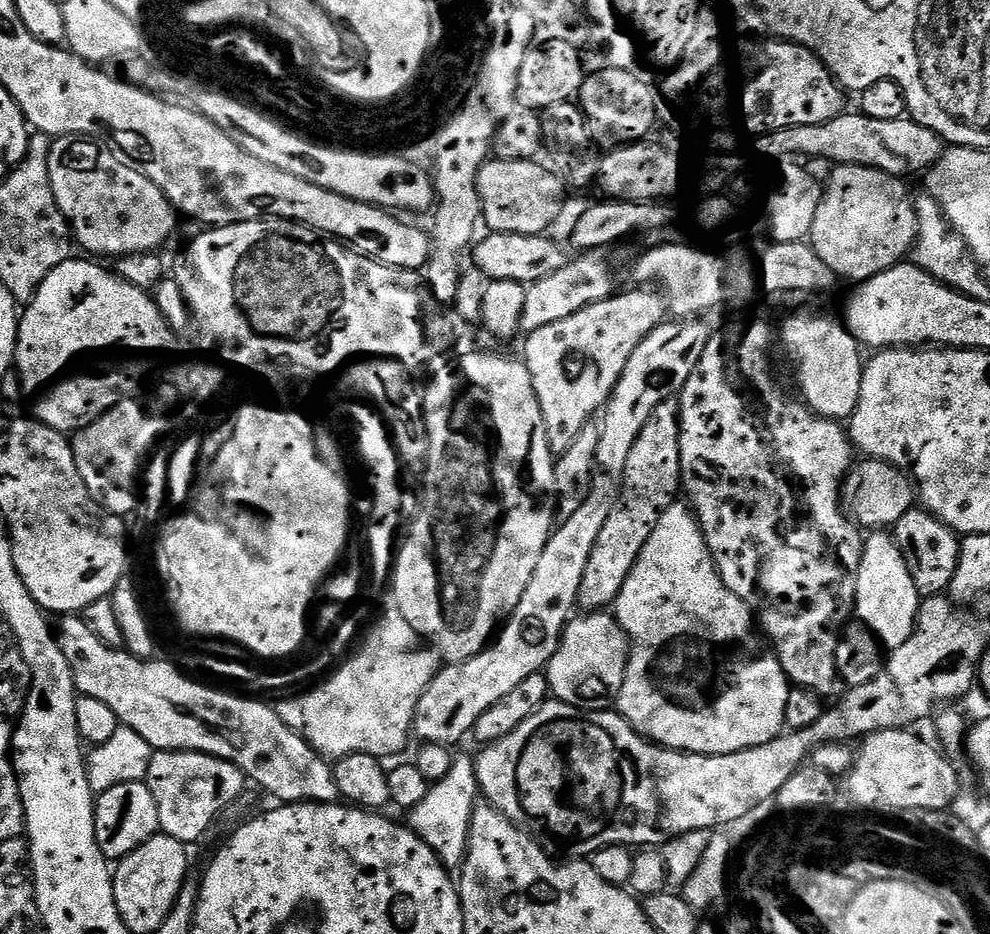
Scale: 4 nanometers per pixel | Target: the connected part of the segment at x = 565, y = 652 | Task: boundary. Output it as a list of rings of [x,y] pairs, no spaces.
[[[607,611],[578,616],[564,625],[558,650],[546,669],[548,687],[551,695],[563,704],[585,710],[604,710],[620,695],[622,682],[626,682],[630,641],[615,615]]]

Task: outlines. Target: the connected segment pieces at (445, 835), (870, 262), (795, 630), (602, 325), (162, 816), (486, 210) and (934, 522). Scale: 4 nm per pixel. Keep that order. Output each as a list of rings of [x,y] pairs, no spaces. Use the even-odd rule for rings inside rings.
[[[457,755],[450,766],[450,774],[435,781],[429,787],[426,798],[422,798],[422,802],[418,802],[418,806],[414,806],[407,813],[406,824],[414,835],[422,838],[426,846],[430,846],[430,850],[436,852],[436,857],[444,863],[445,868],[456,870],[464,863],[464,856],[468,852],[470,822],[477,806],[476,761],[471,755]]]
[[[841,164],[833,172],[826,183],[824,202],[820,206],[820,214],[812,227],[810,243],[824,262],[833,270],[837,277],[844,276],[851,282],[868,280],[901,263],[904,256],[913,251],[922,227],[922,220],[916,217],[916,204],[908,193],[903,179],[891,176],[877,168],[867,168],[857,164]]]
[[[752,324],[743,332],[740,328],[732,328],[725,336],[713,335],[708,348],[702,350],[702,358],[698,358],[698,366],[694,366],[694,374],[686,382],[678,397],[680,405],[680,453],[682,454],[682,474],[680,482],[683,491],[688,492],[687,499],[694,509],[700,528],[712,551],[712,561],[716,564],[722,582],[742,602],[752,609],[758,628],[766,637],[771,651],[780,659],[780,665],[789,681],[798,688],[813,688],[818,695],[825,698],[839,697],[846,685],[840,679],[840,671],[836,665],[836,643],[845,624],[849,623],[856,606],[856,587],[858,586],[858,570],[864,554],[865,537],[856,521],[846,511],[842,503],[844,480],[854,467],[852,437],[845,425],[839,420],[829,420],[813,410],[803,399],[795,395],[787,396],[780,389],[778,381],[772,377],[772,328],[768,324]]]
[[[656,290],[636,291],[640,292],[613,294],[607,300],[599,300],[597,304],[570,314],[570,318],[527,333],[522,359],[530,370],[534,394],[538,394],[542,406],[546,438],[553,457],[570,450],[574,438],[578,438],[595,417],[592,415],[607,405],[626,370],[630,354],[638,350],[641,342],[659,324],[665,323],[665,297]]]
[[[153,751],[150,758],[150,770],[146,781],[150,794],[154,794],[154,802],[158,802],[158,818],[160,832],[174,838],[186,846],[192,846],[208,832],[208,827],[219,818],[244,792],[246,777],[244,771],[234,766],[229,760],[217,756],[208,756],[204,752],[162,752]]]
[[[492,158],[482,165],[476,179],[476,189],[480,195],[480,211],[483,223],[489,224],[489,229],[492,232],[539,236],[547,233],[549,231],[547,228],[559,218],[560,211],[564,208],[565,185],[561,184],[554,172],[547,167],[542,168],[539,164],[536,160],[506,162]]]
[[[913,506],[909,512],[894,526],[896,545],[906,558],[906,566],[910,566],[910,574],[914,578],[914,586],[918,586],[921,597],[939,596],[951,589],[952,579],[958,570],[960,561],[961,537],[953,531],[949,524],[923,506]]]

